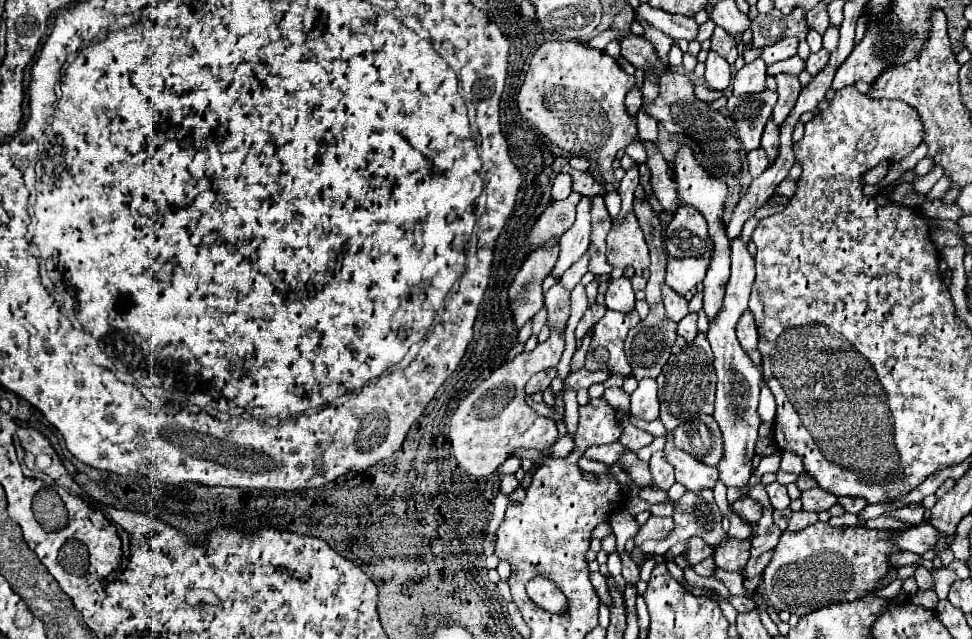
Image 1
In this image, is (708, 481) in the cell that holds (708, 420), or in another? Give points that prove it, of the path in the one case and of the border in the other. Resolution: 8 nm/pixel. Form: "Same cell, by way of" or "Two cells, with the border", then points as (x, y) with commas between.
Two cells, with the border (671, 432), (674, 436), (675, 446), (678, 449), (693, 455), (702, 463), (717, 466)

